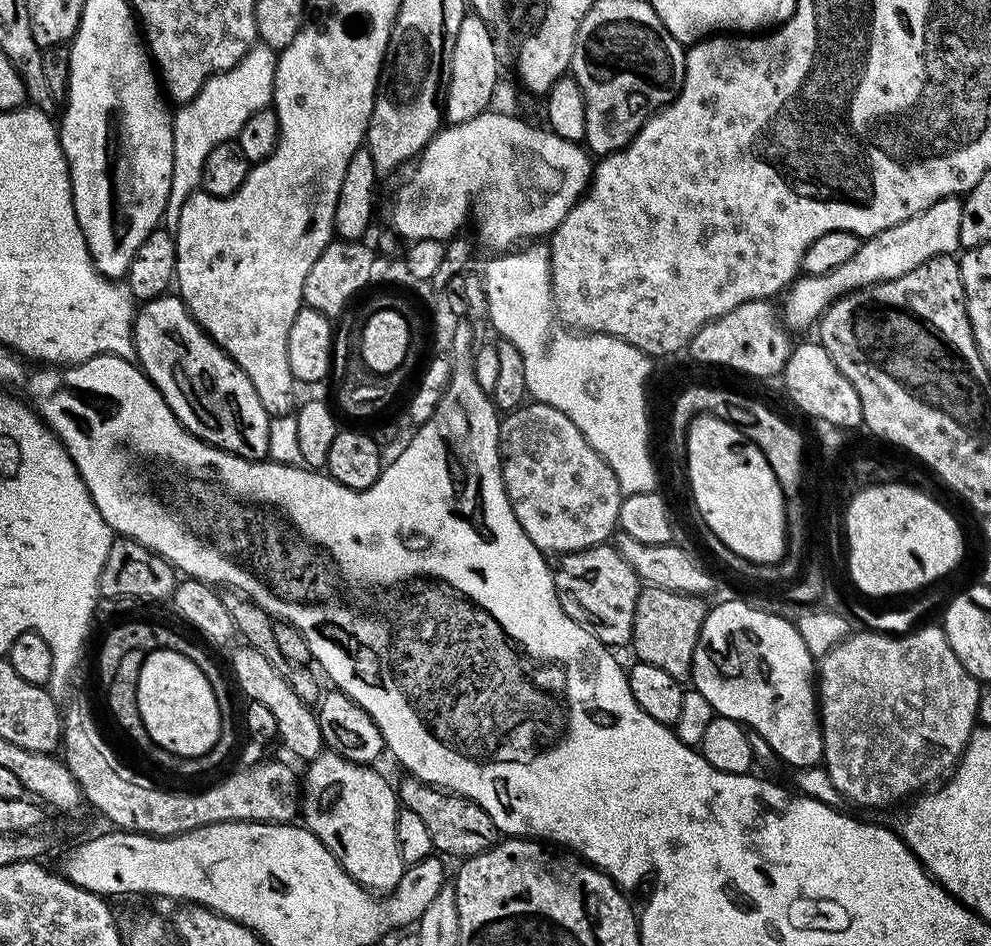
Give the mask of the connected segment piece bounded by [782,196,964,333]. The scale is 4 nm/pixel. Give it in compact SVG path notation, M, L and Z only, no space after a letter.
M947 196L934 206L914 214L914 218L906 218L898 222L898 226L890 226L877 236L867 237L861 243L858 254L850 258L850 262L842 262L838 270L830 270L824 276L801 275L792 281L783 297L782 319L784 327L793 333L800 332L817 323L824 315L828 305L862 288L872 284L881 284L884 280L902 278L902 274L910 274L910 270L918 270L922 262L930 262L935 256L950 256L960 248L958 230L962 227L963 199Z

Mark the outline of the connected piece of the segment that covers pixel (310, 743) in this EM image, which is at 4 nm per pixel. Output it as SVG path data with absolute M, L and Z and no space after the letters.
M247 646L239 647L232 652L231 675L234 677L235 687L240 687L248 700L262 702L262 706L266 706L270 709L270 714L274 714L274 722L278 722L276 735L279 743L284 743L286 751L293 752L298 759L304 760L303 762L311 762L315 756L325 751L322 730L316 721L315 711L292 692L286 678L282 678L282 674L278 674L278 670L274 670L274 666L270 666L270 662L262 658L262 654Z

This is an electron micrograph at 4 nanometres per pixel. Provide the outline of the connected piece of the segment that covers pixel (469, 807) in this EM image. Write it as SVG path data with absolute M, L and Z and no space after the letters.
M405 775L404 781L398 784L398 800L403 807L414 810L418 818L426 825L430 834L433 849L441 857L460 856L467 858L482 854L486 849L497 843L498 833L490 814L482 810L467 796L457 796L454 792L445 792L442 788L435 788L433 784L423 784L415 776Z

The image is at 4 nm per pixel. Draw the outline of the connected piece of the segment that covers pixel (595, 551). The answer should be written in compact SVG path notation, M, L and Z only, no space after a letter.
M605 542L587 548L581 552L566 552L559 557L560 565L555 565L554 579L557 589L561 593L569 592L572 600L588 616L593 616L600 625L594 628L596 636L602 643L619 650L620 647L631 645L632 631L634 630L634 606L638 606L638 594L642 587L642 581L635 570L622 558L622 554L611 543Z

